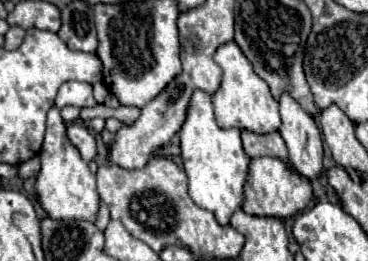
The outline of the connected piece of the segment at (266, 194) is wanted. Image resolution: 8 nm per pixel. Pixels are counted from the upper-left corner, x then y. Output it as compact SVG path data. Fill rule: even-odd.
M252 158L248 166L246 186L244 186L244 212L254 216L276 216L290 218L302 210L312 198L312 182L296 172L288 162L280 158Z

